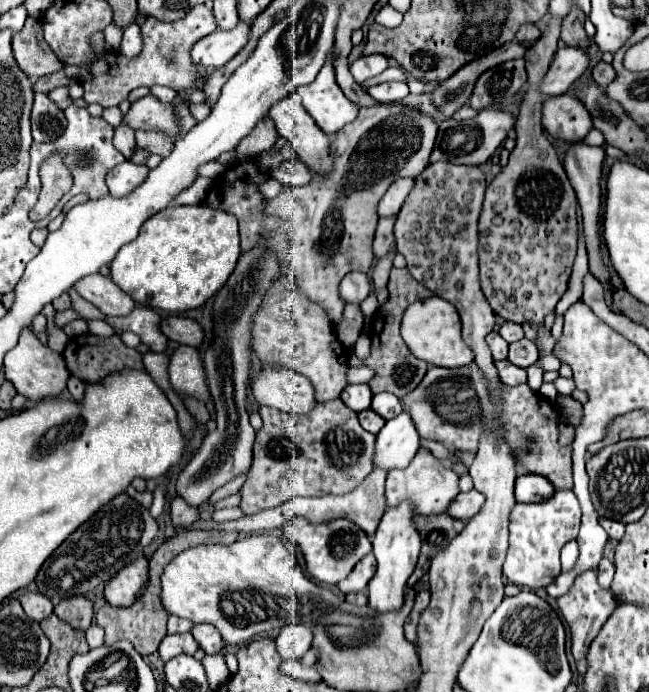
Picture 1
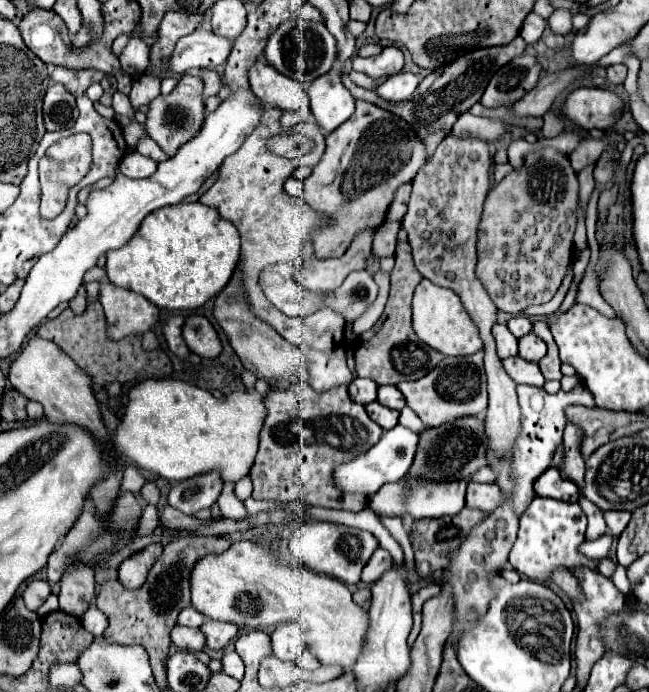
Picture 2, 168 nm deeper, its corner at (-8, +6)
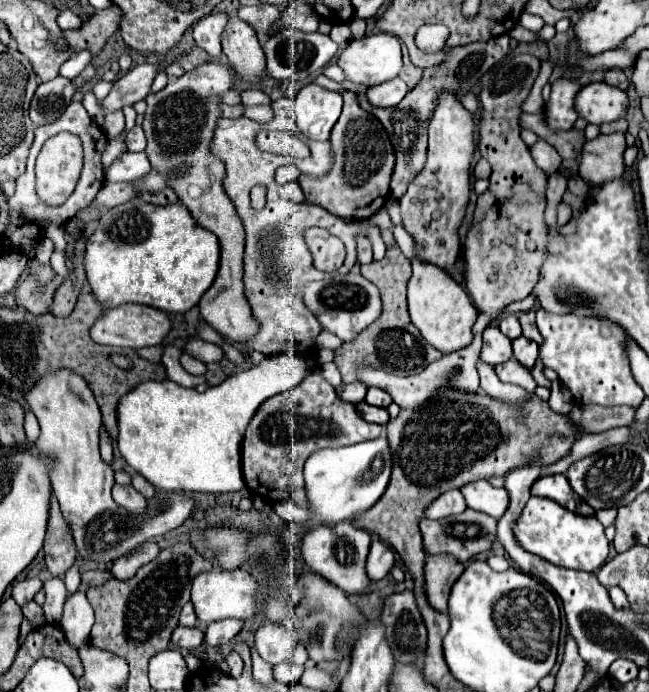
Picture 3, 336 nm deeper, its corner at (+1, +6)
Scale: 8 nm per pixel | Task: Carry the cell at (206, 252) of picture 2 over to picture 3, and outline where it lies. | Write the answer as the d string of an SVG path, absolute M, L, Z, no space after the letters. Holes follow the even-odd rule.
M132 200L102 214L86 242L84 268L94 296L104 308L134 302L164 312L188 312L216 278L218 246L216 234L200 228L184 204L154 206Z

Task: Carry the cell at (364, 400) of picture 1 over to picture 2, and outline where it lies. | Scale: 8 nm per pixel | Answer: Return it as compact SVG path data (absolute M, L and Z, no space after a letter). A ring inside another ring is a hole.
M353 378L353 382L349 384L349 396L357 402L367 406L369 402L373 402L377 398L377 384L373 384L373 380L365 380L365 378Z

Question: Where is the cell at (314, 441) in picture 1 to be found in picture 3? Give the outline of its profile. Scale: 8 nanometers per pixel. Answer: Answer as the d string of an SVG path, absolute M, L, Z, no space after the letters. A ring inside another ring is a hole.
M318 372L308 374L296 388L268 398L252 418L242 442L242 474L248 490L268 502L292 500L308 508L302 468L306 458L320 448L352 446L382 434L380 424L364 422L350 402L336 396L334 386Z

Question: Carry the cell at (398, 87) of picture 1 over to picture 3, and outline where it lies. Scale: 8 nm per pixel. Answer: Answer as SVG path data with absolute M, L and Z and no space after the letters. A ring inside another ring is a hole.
M392 78L388 82L382 82L378 86L372 86L368 88L366 92L366 98L372 106L382 106L382 108L388 108L388 106L396 106L400 104L400 100L406 96L408 92L408 86L404 80L400 78Z

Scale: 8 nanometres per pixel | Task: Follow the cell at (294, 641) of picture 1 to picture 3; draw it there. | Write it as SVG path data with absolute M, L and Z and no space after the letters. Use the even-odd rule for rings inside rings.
M272 622L260 626L254 640L254 648L258 650L258 654L272 666L290 660L296 644L298 638L294 632L290 632L282 624L272 624Z

